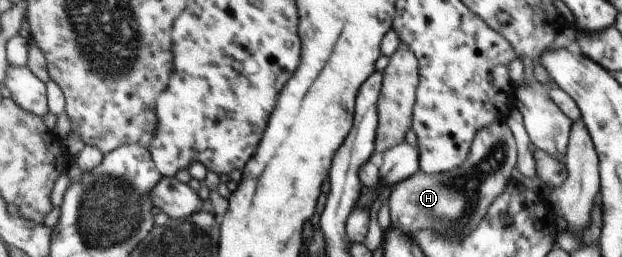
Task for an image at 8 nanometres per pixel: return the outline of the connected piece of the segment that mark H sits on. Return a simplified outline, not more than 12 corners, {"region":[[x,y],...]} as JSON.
{"region":[[502,118],[466,160],[393,186],[390,227],[466,238],[506,190],[517,144]]}

